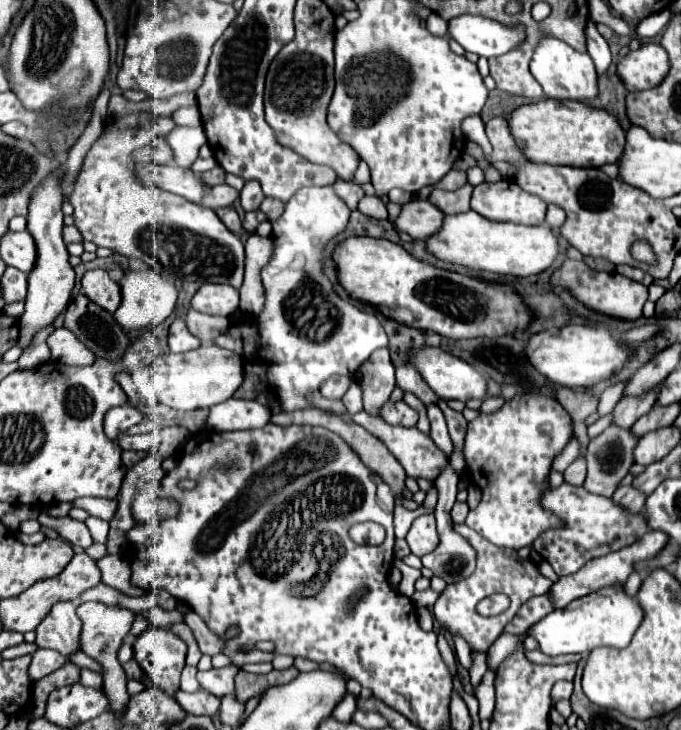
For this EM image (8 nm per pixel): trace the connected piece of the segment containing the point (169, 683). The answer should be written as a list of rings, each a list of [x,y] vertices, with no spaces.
[[[149,626],[135,644],[135,660],[149,674],[151,682],[173,695],[180,689],[180,678],[187,654],[187,646],[181,638],[165,628]]]

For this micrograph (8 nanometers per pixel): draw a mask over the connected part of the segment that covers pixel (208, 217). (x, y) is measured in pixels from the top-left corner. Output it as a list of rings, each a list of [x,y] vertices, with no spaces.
[[[147,118],[147,126],[139,128],[109,128],[99,134],[95,144],[89,148],[79,178],[75,182],[73,192],[69,194],[69,202],[73,210],[73,224],[81,232],[83,240],[95,242],[97,246],[111,248],[117,254],[127,258],[143,260],[151,270],[157,270],[165,278],[177,278],[187,282],[219,282],[229,284],[233,288],[241,288],[243,284],[243,242],[235,236],[227,226],[217,218],[217,214],[209,208],[201,208],[181,196],[171,192],[163,192],[157,186],[147,186],[135,178],[135,160],[133,150],[149,144],[153,140],[151,118]]]

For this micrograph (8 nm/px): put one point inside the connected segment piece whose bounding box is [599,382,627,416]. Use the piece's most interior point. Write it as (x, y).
(612, 395)

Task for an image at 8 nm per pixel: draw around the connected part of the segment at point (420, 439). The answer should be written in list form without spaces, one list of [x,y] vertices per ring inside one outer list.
[[[359,412],[353,416],[353,422],[361,424],[365,430],[369,430],[373,436],[377,436],[387,448],[389,452],[399,460],[399,464],[405,468],[407,476],[411,478],[427,478],[427,480],[435,480],[439,476],[439,470],[443,470],[443,466],[447,466],[449,458],[435,446],[435,442],[419,432],[417,428],[403,428],[403,426],[391,426],[381,418],[375,418],[367,412]]]

